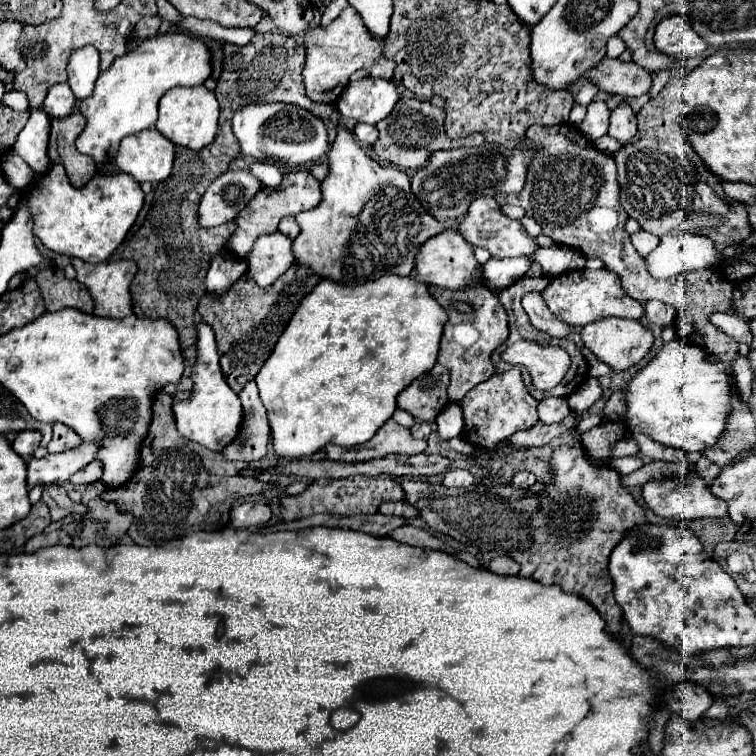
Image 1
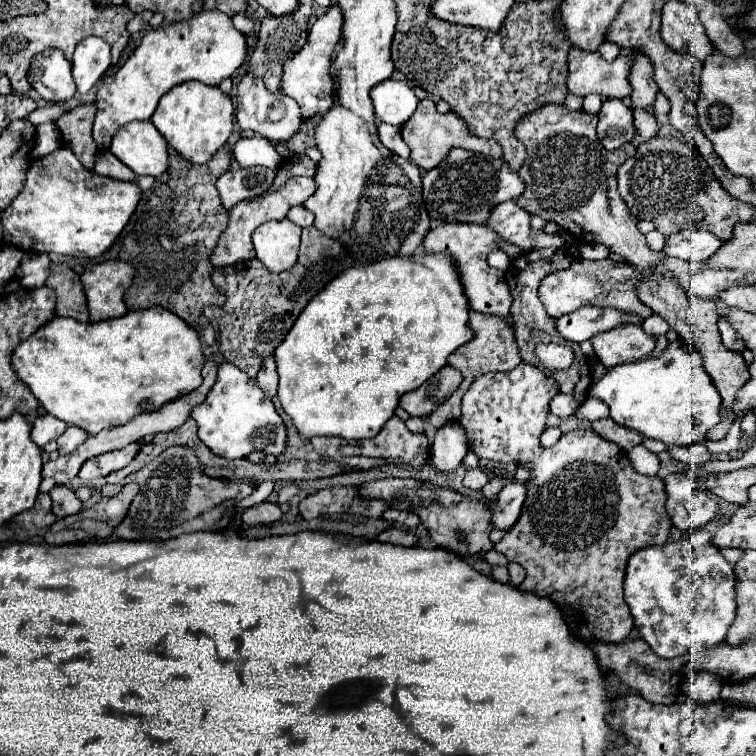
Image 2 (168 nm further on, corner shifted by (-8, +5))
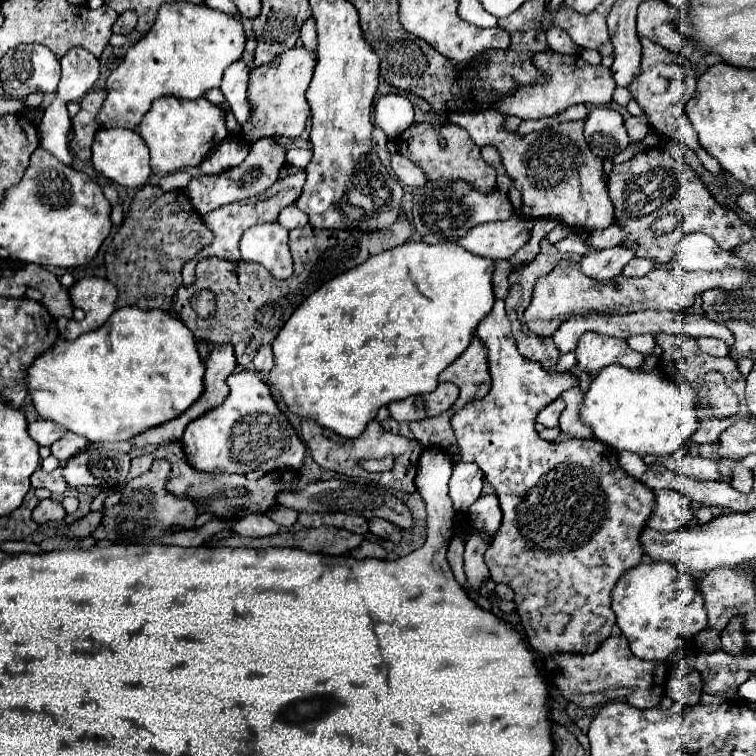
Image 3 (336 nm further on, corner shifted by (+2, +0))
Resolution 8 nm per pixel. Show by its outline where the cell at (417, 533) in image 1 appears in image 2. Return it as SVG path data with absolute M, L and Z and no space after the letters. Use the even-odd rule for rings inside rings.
M389 528L385 532L381 532L377 536L379 542L391 542L391 544L399 544L399 546L417 546L419 538L407 530L401 530L401 528Z

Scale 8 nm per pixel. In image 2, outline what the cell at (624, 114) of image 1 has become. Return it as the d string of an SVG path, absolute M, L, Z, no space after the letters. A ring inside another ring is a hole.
M633 52L633 68L629 80L633 86L631 110L647 110L649 104L653 104L659 88L653 80L653 66L641 52Z

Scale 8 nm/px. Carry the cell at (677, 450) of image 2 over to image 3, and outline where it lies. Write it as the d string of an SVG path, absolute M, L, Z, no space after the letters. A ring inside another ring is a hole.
M685 455L679 465L677 471L683 475L689 475L693 479L699 481L719 481L721 473L717 469L717 463L713 459L705 459L705 457L693 457L693 455Z

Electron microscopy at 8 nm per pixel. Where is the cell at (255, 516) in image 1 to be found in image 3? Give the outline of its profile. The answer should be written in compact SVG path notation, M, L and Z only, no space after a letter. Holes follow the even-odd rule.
M247 515L233 525L235 533L241 537L267 537L279 531L279 525L267 515Z

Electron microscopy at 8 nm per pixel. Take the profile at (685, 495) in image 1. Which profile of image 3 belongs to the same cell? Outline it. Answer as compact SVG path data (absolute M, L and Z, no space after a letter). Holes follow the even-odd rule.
M655 491L655 509L647 525L655 531L675 531L689 525L693 519L691 505L677 491Z

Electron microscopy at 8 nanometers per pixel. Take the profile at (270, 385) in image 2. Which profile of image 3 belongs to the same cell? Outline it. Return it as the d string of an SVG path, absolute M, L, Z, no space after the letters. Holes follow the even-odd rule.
M261 345L261 349L257 351L257 355L253 359L255 371L269 373L273 365L275 365L275 361L273 361L273 349L271 349L271 345Z

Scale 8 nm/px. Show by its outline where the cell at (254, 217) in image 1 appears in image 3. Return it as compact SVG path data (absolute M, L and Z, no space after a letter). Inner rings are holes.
M285 189L285 191L279 191L277 195L269 197L269 199L263 199L263 201L255 201L255 203L249 203L249 201L237 201L237 203L229 203L225 207L219 207L211 213L205 213L201 215L201 219L205 221L207 229L213 231L215 239L211 245L207 245L205 249L201 249L201 253L197 253L197 257L193 257L185 267L183 267L183 285L189 287L195 279L195 265L201 257L211 257L211 255L217 255L217 257L223 257L227 261L237 261L241 259L239 257L239 239L241 235L245 233L245 229L249 229L251 225L257 225L257 223L271 223L271 221L277 221L277 215L283 207L289 207L297 201L297 197L301 195L301 189Z

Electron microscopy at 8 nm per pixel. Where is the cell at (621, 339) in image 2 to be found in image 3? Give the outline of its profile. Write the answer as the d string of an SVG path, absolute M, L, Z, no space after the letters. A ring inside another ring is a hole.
M593 331L581 335L575 355L577 355L577 367L587 373L601 371L603 367L613 363L637 369L645 359L645 355L637 351L633 353L633 349L629 349L629 345L623 339L607 337Z

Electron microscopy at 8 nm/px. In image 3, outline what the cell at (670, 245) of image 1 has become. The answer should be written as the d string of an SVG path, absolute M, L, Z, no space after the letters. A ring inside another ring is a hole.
M685 235L675 247L675 257L687 271L721 271L727 265L735 269L753 269L753 263L723 251L709 235Z

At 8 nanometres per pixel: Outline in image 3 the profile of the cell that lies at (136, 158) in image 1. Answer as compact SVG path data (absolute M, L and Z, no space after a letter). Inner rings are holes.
M117 127L99 129L93 141L93 159L91 159L93 169L115 185L123 185L123 187L143 185L151 173L149 149L143 143L145 141L141 139L141 135L131 129L117 129Z

